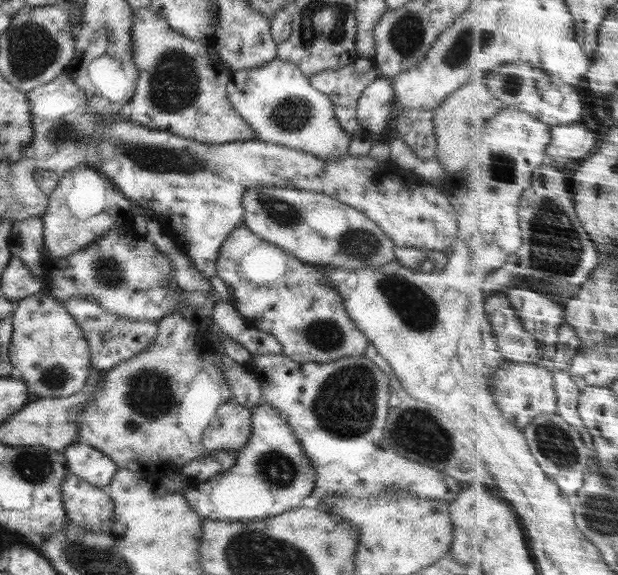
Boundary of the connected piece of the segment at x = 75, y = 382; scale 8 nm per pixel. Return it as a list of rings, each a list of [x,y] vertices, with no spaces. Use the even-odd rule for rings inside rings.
[[[46,291],[20,299],[12,314],[12,328],[8,356],[33,398],[69,397],[82,390],[92,372],[90,346],[80,325],[58,299]]]

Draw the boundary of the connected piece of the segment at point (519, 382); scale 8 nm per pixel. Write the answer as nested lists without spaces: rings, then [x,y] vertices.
[[[508,360],[506,365],[498,369],[496,373],[490,373],[489,380],[491,390],[494,394],[499,406],[502,408],[502,414],[512,422],[522,433],[531,426],[532,422],[538,416],[546,416],[546,414],[554,414],[558,408],[558,394],[556,394],[556,380],[551,369],[542,367],[540,364],[518,363]]]

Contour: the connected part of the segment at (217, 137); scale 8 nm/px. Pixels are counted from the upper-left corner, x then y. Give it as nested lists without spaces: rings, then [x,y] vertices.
[[[144,7],[134,10],[132,43],[138,80],[134,96],[122,107],[126,120],[206,144],[256,139],[254,130],[228,100],[227,84],[233,71],[222,63],[211,42],[186,38],[170,28],[165,18]]]

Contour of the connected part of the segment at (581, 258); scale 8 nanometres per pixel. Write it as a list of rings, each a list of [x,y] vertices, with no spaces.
[[[546,162],[538,168],[533,179],[534,184],[526,190],[521,200],[519,213],[526,242],[516,254],[508,258],[508,262],[502,268],[488,274],[486,287],[489,296],[500,293],[498,290],[506,294],[510,288],[521,287],[520,284],[512,284],[518,282],[520,278],[524,278],[526,282],[528,280],[554,282],[554,284],[544,284],[554,292],[554,296],[570,296],[570,294],[574,296],[586,282],[590,281],[592,273],[601,262],[596,243],[576,213],[576,204],[570,190],[570,178],[562,172],[562,166]]]

